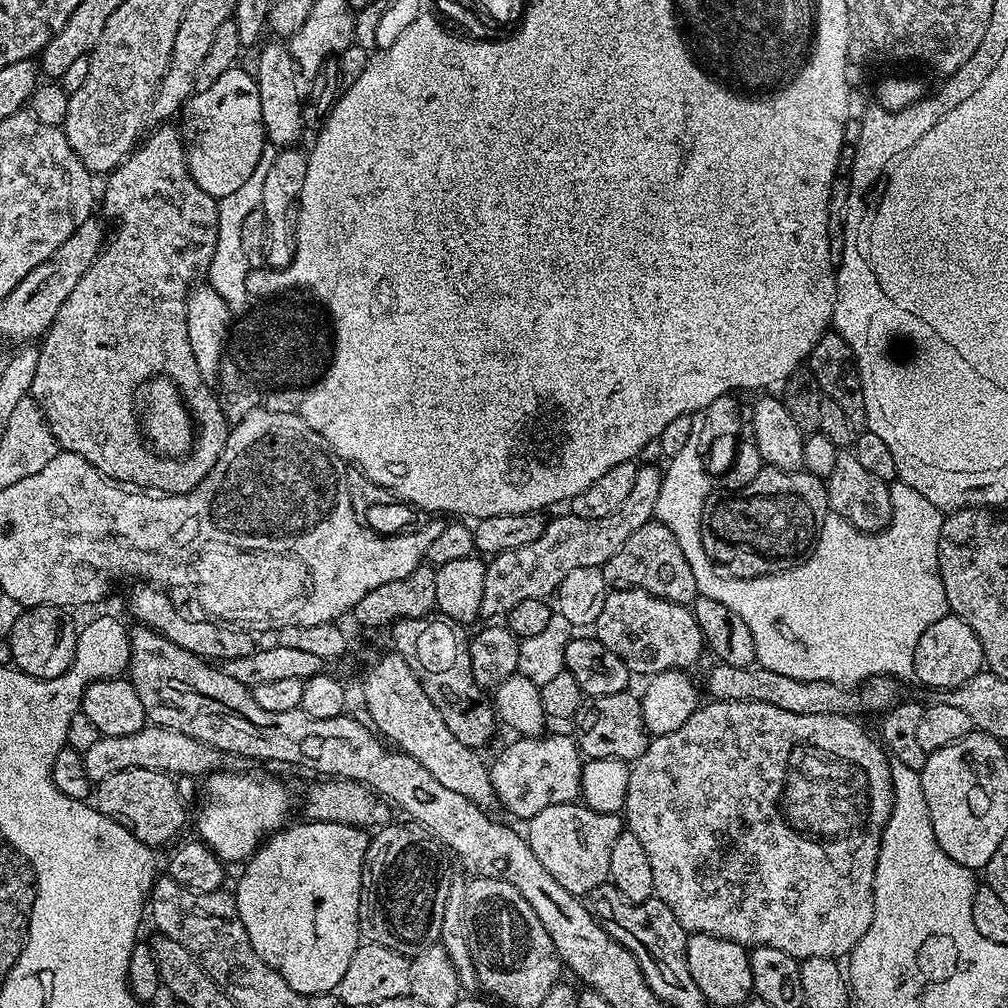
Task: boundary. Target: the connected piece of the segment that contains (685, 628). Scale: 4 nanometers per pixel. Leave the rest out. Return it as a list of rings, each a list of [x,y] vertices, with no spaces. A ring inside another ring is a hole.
[[[618,588],[607,593],[605,605],[594,625],[594,636],[602,642],[602,646],[614,650],[614,654],[626,662],[629,673],[636,675],[637,672],[643,678],[651,678],[658,672],[691,669],[690,666],[699,658],[700,651],[703,653],[706,648],[704,635],[691,607],[666,602],[637,588]]]

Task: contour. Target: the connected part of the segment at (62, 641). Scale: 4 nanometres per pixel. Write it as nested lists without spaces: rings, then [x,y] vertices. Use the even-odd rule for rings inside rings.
[[[39,604],[23,609],[7,639],[12,651],[11,663],[21,672],[39,680],[66,675],[72,666],[72,660],[76,657],[78,639],[76,624],[68,616],[71,615],[65,609],[55,608],[53,604]]]

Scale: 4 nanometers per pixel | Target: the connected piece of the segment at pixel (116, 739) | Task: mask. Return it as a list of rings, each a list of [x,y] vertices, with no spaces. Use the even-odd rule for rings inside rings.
[[[149,723],[142,730],[125,736],[101,736],[90,750],[82,753],[84,769],[93,782],[105,780],[110,774],[118,774],[118,770],[141,768],[142,770],[158,770],[175,774],[177,777],[191,776],[193,778],[207,777],[213,772],[219,772],[225,767],[225,753],[214,746],[204,744],[173,728],[163,728],[160,724]]]

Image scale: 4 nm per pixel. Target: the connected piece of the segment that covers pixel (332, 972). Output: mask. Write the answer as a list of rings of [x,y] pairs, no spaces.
[[[321,820],[303,823],[289,823],[261,843],[243,865],[244,873],[234,887],[234,895],[242,926],[246,926],[250,946],[258,958],[282,974],[295,992],[311,998],[323,992],[335,993],[339,989],[342,974],[346,974],[350,958],[354,958],[362,943],[358,906],[362,866],[370,836],[365,829],[355,828],[352,824]]]

